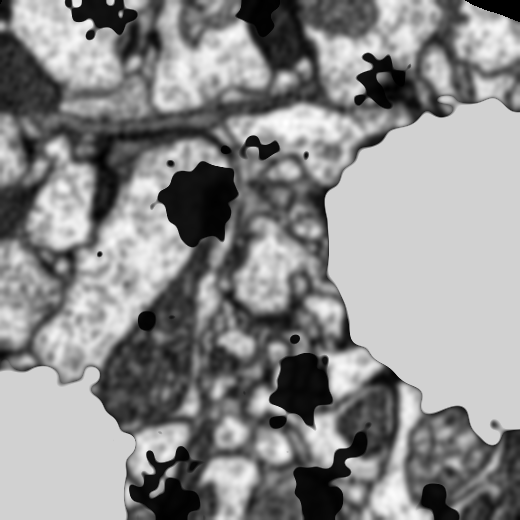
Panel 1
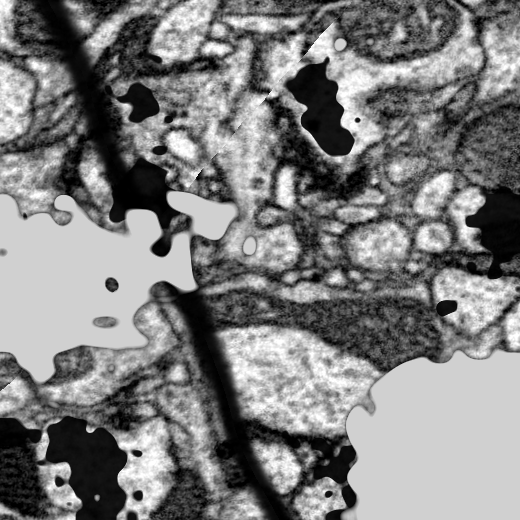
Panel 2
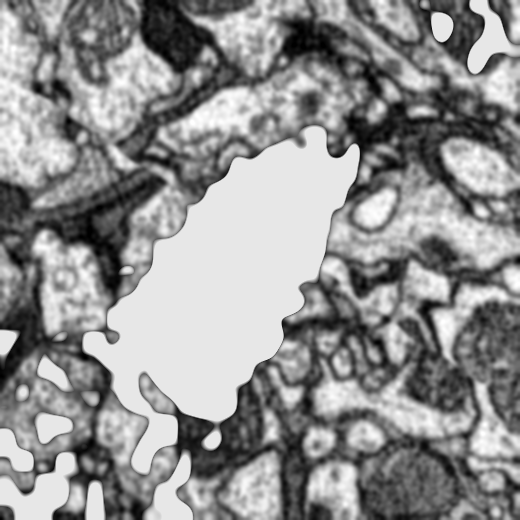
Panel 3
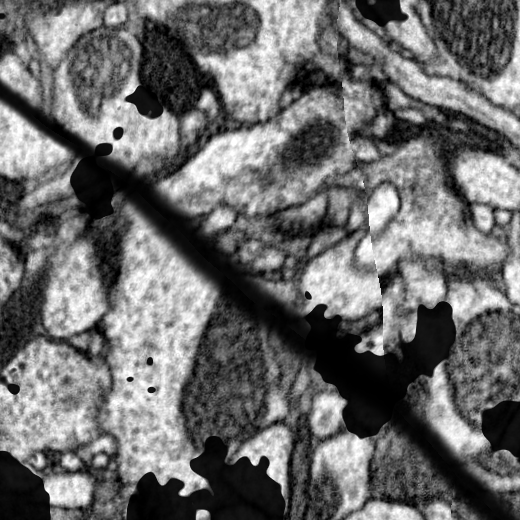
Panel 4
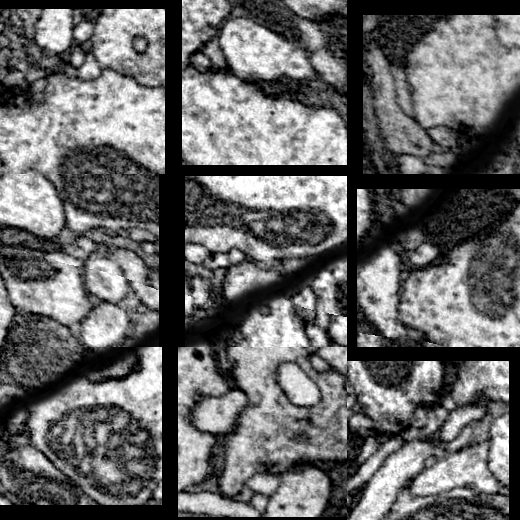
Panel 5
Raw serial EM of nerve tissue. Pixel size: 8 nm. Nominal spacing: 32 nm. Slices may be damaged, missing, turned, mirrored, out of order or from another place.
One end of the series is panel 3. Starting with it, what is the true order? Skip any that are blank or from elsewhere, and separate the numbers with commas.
3, 1, 4, 5, 2

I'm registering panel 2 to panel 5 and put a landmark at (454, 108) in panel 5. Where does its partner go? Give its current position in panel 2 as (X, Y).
(131, 441)

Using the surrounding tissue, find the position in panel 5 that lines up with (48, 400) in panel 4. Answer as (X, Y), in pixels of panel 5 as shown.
(147, 23)

